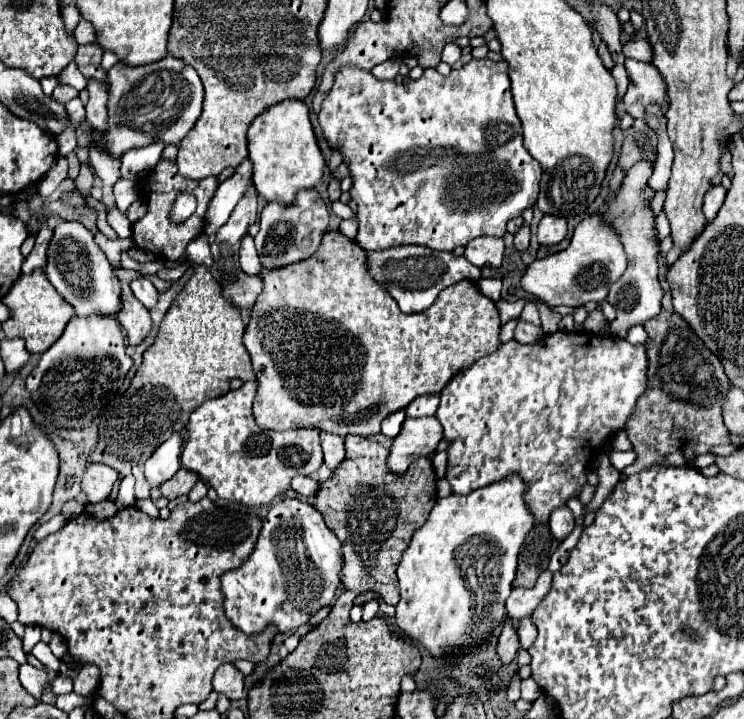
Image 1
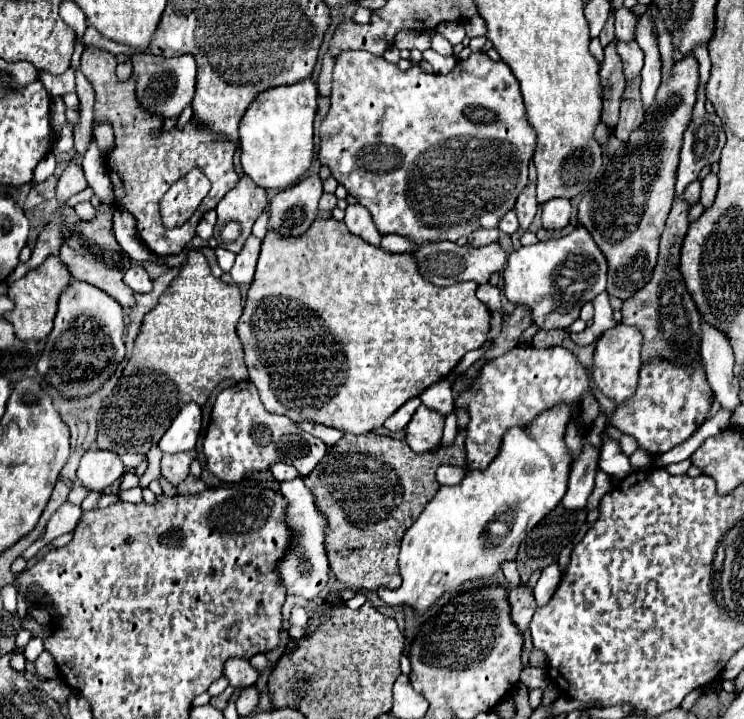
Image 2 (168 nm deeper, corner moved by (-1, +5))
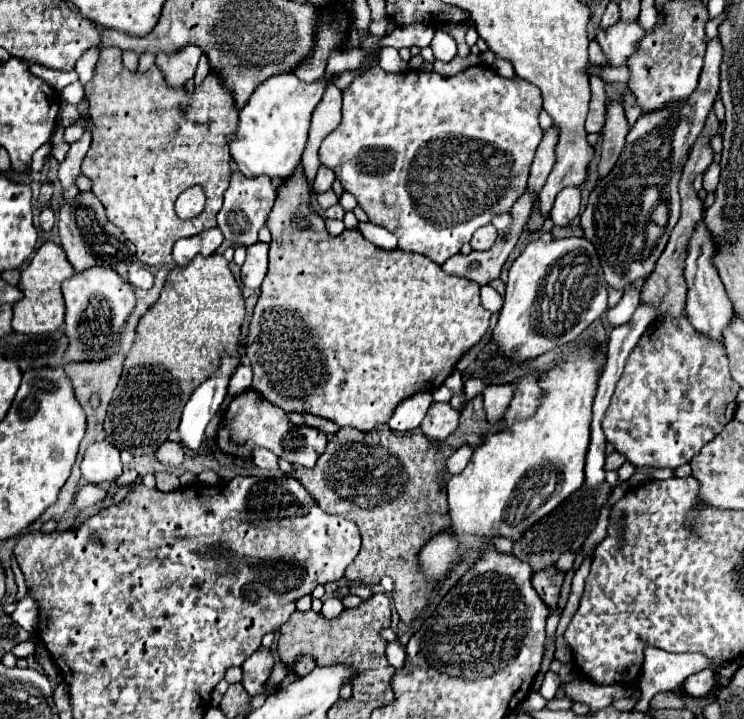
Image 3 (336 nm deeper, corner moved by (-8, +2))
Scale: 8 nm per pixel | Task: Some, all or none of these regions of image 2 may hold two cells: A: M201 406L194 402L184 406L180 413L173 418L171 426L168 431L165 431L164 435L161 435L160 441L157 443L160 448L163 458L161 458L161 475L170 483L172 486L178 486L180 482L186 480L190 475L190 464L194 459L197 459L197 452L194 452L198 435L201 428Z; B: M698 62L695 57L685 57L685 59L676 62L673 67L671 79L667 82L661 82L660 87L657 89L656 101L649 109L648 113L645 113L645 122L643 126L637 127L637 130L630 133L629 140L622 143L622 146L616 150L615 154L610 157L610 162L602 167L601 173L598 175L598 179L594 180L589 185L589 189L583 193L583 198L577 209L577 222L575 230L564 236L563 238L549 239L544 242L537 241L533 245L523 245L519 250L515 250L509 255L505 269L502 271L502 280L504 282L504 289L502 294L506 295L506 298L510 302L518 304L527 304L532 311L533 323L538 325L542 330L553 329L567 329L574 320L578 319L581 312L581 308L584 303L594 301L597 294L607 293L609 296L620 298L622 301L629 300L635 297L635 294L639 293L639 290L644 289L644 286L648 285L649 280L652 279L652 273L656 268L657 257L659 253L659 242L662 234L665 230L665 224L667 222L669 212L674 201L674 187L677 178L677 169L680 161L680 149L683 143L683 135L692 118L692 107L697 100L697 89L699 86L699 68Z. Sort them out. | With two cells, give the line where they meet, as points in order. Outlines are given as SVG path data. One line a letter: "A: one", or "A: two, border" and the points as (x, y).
A: two, border (193, 449), (178, 453), (164, 456)
B: two, border (578, 223), (582, 224), (605, 256), (607, 262), (605, 292)

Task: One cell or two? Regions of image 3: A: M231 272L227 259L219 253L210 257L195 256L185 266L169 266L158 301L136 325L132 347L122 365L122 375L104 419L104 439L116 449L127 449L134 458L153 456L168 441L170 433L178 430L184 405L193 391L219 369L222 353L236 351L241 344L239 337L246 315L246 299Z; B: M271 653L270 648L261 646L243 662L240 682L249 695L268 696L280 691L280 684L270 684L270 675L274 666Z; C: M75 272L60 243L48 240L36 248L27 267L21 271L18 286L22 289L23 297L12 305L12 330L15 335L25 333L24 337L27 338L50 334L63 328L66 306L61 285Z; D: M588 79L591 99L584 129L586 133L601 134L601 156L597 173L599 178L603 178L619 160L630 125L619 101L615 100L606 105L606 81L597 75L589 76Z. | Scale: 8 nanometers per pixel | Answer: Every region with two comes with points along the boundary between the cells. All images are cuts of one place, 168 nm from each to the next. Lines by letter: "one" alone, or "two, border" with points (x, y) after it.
A: one
B: one
C: one
D: two, border (607, 105), (605, 107), (605, 122), (601, 133)

